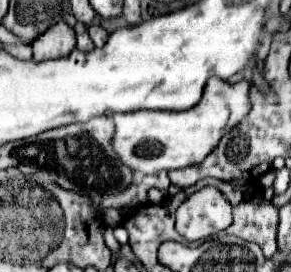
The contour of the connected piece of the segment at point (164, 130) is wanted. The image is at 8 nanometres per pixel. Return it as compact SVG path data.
M211 77L205 85L203 99L189 111L133 111L117 113L115 121L115 139L113 147L119 159L129 165L135 173L157 173L161 169L181 169L193 163L201 163L213 147L221 141L225 131L237 127L237 123L249 111L249 81L229 83L225 79Z

